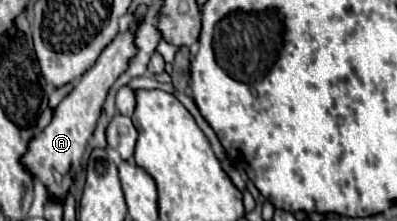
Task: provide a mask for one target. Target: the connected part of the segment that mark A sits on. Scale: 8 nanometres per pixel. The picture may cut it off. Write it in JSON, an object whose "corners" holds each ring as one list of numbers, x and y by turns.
{"corners":[[135,17,131,27,123,35,117,35,103,49,103,53,97,59,97,63,75,83,71,93,67,93,67,97,63,97,63,101,53,109,51,123,37,137,33,137,33,141,29,141,27,153,21,157,21,165,25,167,25,171,29,171,35,177,35,181,39,179,43,183,43,187,45,187,45,171,55,169,55,171,59,171,63,175,63,183,55,191,47,191,49,197,53,197,59,203,65,201,65,195,67,195,69,187,75,183,77,167,81,165,81,157,83,157,83,151,87,147,87,141,91,139,91,135,95,131,95,123,99,119,101,105,103,105,103,101,107,97,109,87,127,69,127,61,137,53,137,49,133,45,137,23,139,23,139,17]]}

